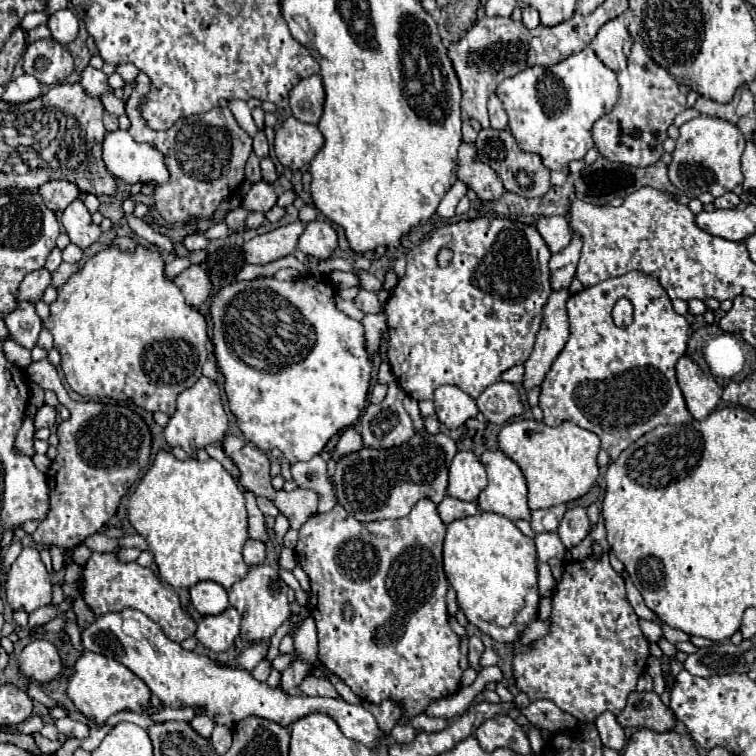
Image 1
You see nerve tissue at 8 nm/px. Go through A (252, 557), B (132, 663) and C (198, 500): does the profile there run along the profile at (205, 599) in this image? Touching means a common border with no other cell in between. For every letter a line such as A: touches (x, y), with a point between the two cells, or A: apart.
A: apart
B: apart
C: touches (209, 580)

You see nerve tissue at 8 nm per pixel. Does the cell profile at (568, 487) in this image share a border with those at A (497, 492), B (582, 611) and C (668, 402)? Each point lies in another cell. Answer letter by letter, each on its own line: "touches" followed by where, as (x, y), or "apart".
A: touches (521, 472)
B: apart
C: touches (577, 426)

